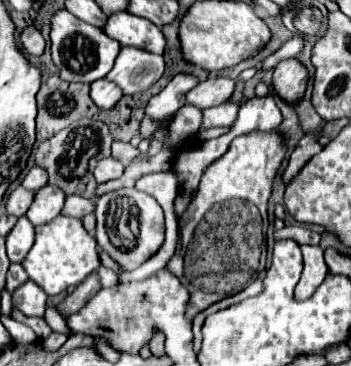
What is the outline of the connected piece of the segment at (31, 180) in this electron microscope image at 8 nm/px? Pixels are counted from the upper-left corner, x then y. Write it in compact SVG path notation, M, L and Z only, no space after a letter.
M33 167L27 177L23 179L23 187L25 189L31 189L31 191L37 191L41 187L45 187L49 181L47 181L47 171L45 169L39 169L39 167Z

